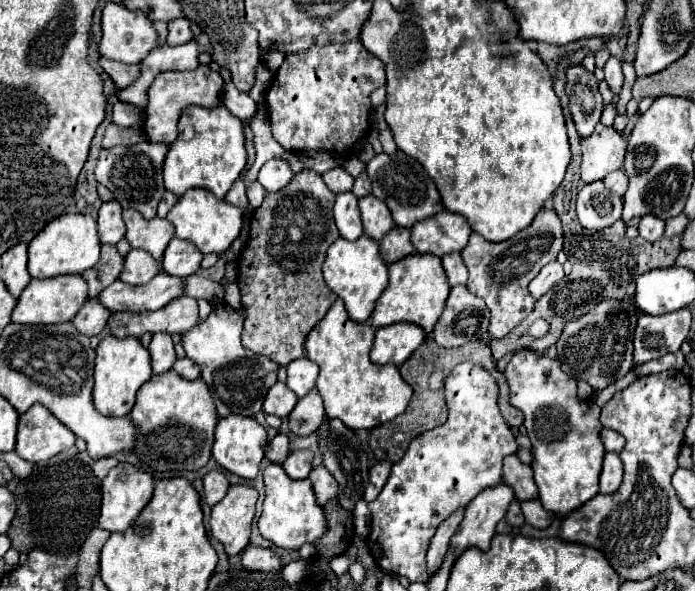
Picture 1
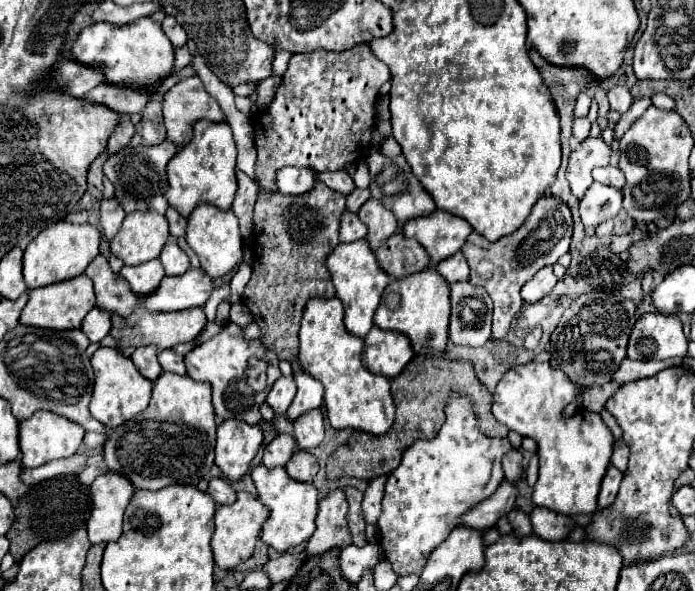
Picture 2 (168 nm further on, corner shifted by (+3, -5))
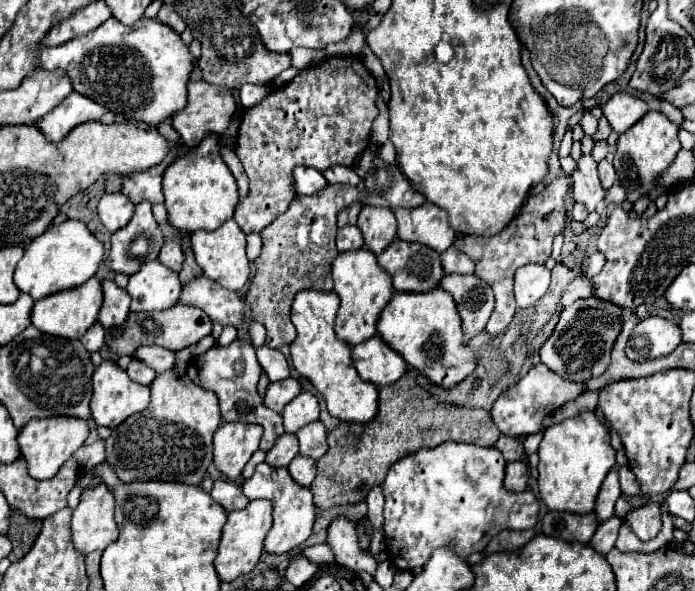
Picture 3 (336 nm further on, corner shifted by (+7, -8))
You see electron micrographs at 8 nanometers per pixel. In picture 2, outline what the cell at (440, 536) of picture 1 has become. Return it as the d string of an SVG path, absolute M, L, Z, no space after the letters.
M503 481L503 483L499 485L499 489L497 489L489 499L477 503L477 505L471 507L465 515L461 515L461 523L487 529L487 527L495 525L499 517L507 515L507 513L513 509L515 497L517 497L515 485Z

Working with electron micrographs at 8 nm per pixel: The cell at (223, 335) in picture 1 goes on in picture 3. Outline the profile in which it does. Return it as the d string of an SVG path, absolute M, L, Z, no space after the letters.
M235 340L229 346L213 346L209 352L205 352L203 356L199 356L193 364L189 364L187 374L189 378L199 384L205 390L215 392L215 396L219 398L219 406L221 406L221 416L225 422L253 422L253 424L261 424L263 426L263 450L269 450L275 440L285 432L283 430L283 418L281 414L269 410L259 392L257 392L257 380L261 376L263 368L257 362L255 356L255 348L253 344L245 342L245 340Z

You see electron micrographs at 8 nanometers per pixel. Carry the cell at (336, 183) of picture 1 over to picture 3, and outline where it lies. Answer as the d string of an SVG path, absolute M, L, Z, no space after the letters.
M331 166L323 172L323 176L327 178L329 184L349 184L349 186L357 186L361 182L359 174L353 168L347 166Z

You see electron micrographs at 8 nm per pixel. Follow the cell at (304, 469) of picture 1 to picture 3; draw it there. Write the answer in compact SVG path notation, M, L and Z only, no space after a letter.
M307 456L293 458L293 462L289 464L289 474L301 486L311 486L311 482L315 480L315 474L317 474L315 472L315 460L307 458Z

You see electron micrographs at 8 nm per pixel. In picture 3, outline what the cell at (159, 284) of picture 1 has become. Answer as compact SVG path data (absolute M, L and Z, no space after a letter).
M199 276L185 286L179 302L201 308L213 322L219 322L221 326L233 326L239 330L245 324L247 306L243 298L237 292L217 286L217 282L205 276Z

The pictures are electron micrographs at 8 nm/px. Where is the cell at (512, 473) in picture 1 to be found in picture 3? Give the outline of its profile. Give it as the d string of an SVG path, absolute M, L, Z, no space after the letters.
M501 434L495 448L503 452L507 462L515 462L515 460L519 460L523 456L523 444L519 442L519 438L513 438L513 436Z

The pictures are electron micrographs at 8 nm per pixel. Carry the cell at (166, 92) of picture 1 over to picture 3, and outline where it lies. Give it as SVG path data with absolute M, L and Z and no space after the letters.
M191 80L189 82L189 102L187 102L187 106L181 112L177 112L171 118L171 124L179 132L181 140L189 148L195 148L207 134L221 136L227 130L235 110L237 110L237 106L235 106L235 98L233 98L233 90L231 88L213 86L213 84L207 84L205 80Z

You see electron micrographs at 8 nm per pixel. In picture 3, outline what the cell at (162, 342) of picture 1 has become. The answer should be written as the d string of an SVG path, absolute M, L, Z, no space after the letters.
M131 360L129 368L127 368L127 374L131 380L143 384L143 386L149 386L155 378L157 378L157 372L153 368L149 368L147 364L139 362L139 360Z

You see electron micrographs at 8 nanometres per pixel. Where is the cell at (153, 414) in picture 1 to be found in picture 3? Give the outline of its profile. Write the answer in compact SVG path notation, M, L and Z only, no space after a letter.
M169 370L153 380L149 406L111 432L107 438L107 462L123 482L163 480L197 486L213 462L211 442L219 424L217 396L193 384L185 370Z

